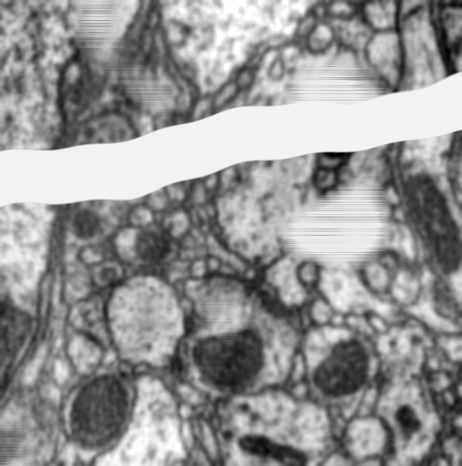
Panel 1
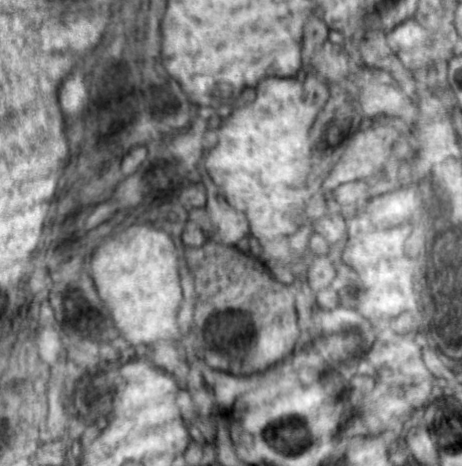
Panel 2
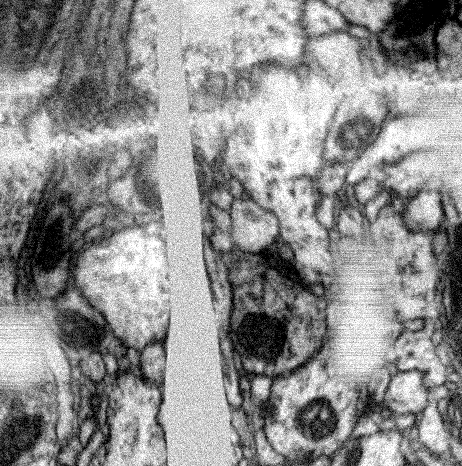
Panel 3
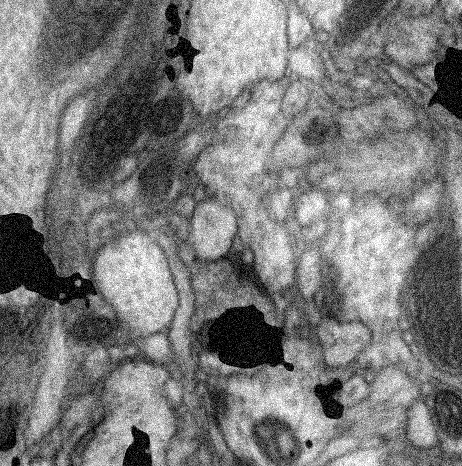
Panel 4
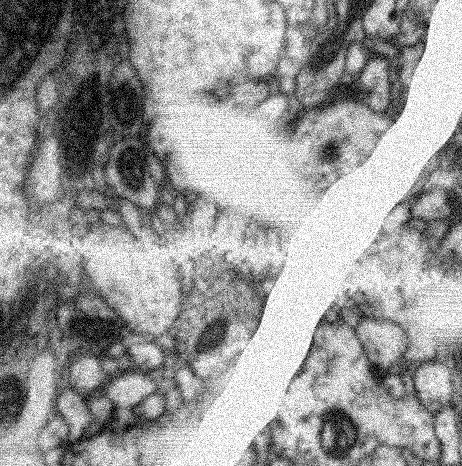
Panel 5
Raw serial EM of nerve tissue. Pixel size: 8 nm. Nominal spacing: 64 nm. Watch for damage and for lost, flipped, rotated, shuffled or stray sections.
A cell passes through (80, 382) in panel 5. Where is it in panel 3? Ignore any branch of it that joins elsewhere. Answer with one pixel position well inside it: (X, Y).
(94, 367)

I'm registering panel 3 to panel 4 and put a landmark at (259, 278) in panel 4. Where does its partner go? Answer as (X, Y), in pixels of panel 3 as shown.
(300, 277)

